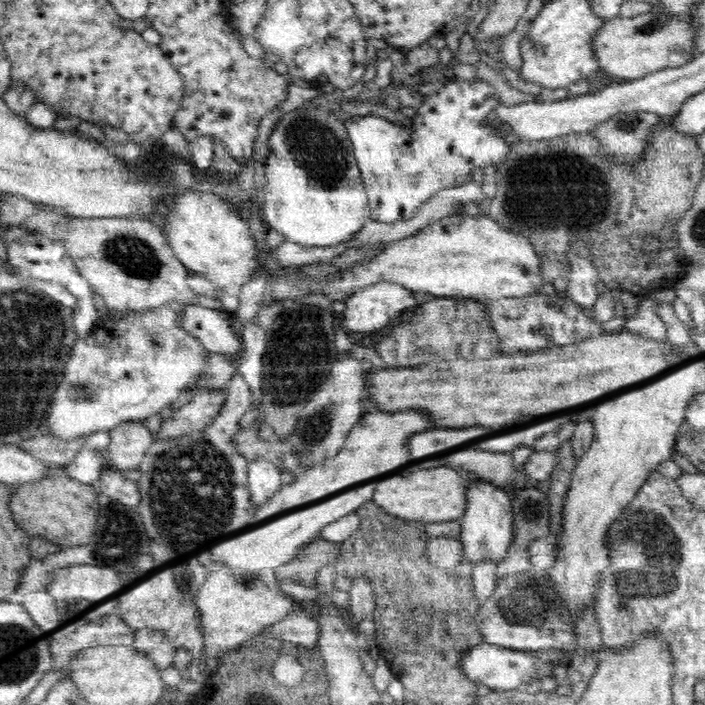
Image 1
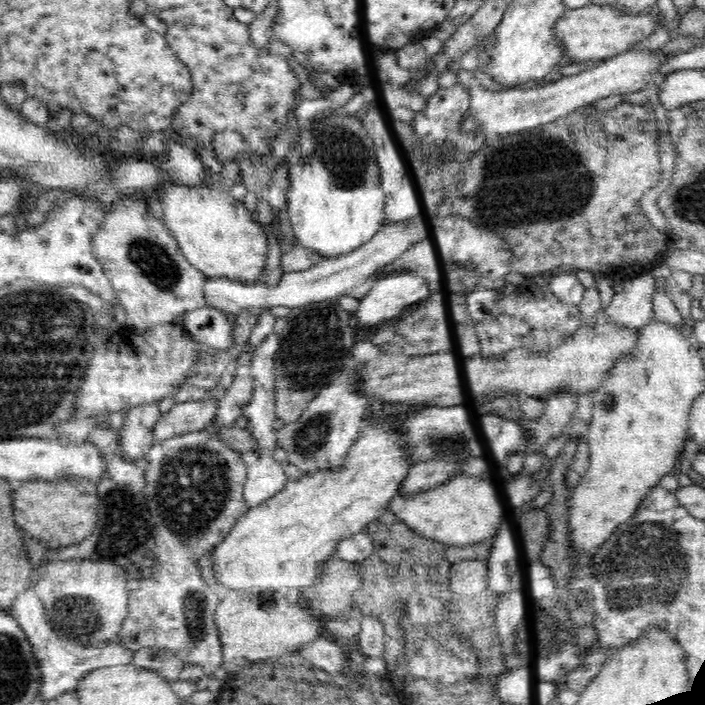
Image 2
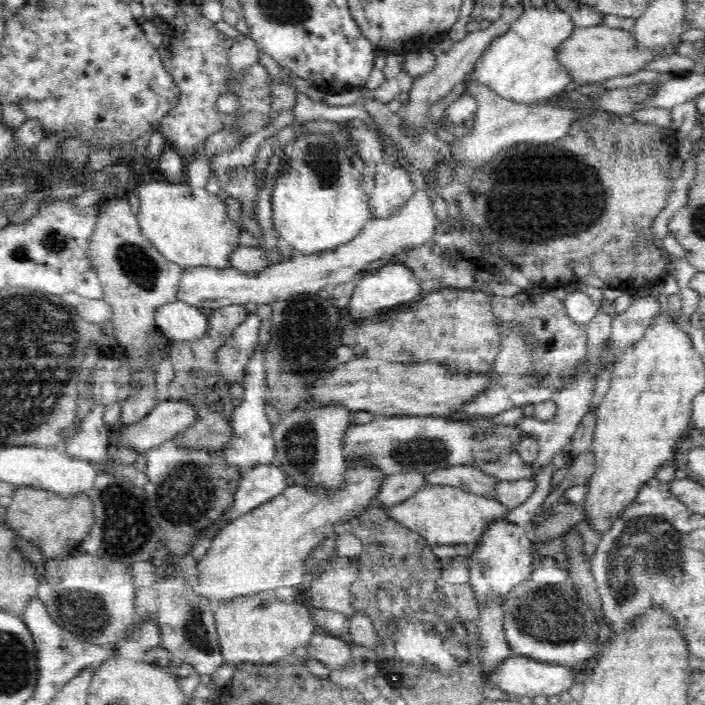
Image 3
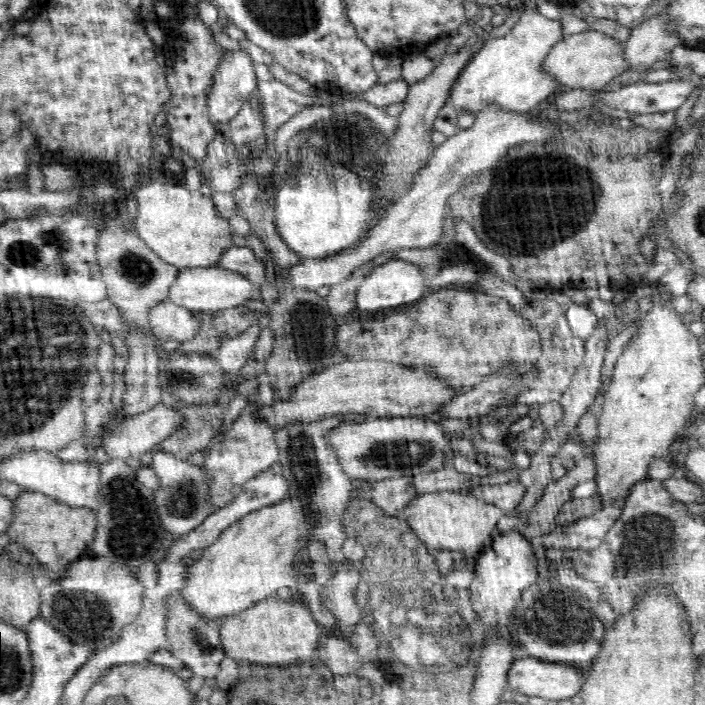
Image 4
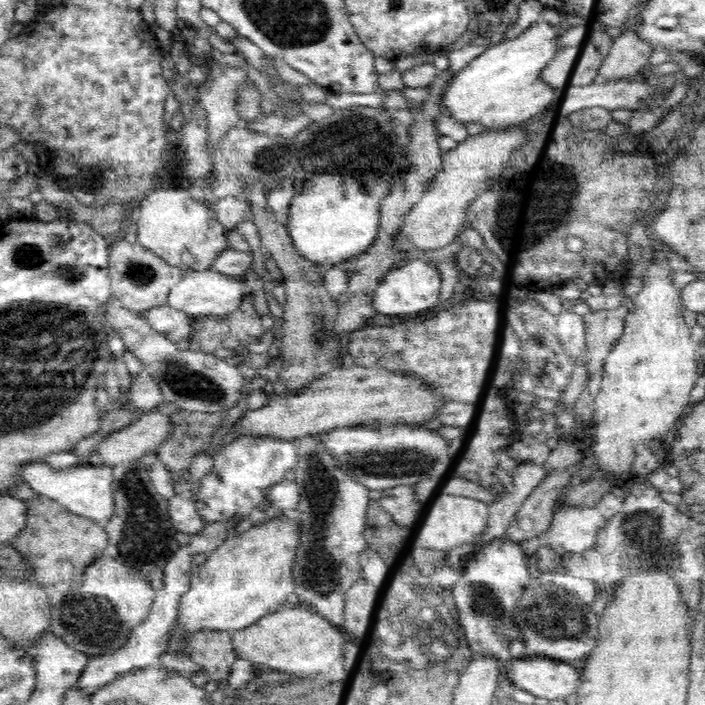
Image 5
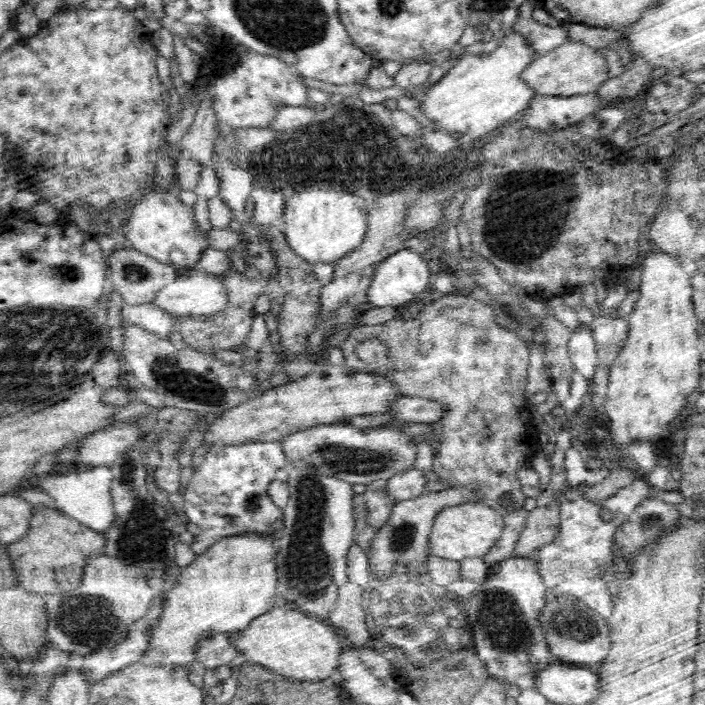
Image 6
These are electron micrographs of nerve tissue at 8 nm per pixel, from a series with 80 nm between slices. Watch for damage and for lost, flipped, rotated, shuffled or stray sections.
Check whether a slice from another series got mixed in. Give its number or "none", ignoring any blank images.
none

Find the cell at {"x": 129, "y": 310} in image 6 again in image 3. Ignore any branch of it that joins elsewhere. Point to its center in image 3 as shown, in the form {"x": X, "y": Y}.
{"x": 179, "y": 322}

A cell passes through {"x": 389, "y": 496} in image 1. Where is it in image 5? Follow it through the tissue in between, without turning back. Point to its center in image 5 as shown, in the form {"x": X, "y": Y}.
{"x": 439, "y": 522}

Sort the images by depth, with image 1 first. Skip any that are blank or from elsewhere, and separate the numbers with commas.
1, 2, 3, 4, 5, 6

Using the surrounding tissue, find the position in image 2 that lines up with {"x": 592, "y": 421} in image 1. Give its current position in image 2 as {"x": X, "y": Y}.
{"x": 591, "y": 437}

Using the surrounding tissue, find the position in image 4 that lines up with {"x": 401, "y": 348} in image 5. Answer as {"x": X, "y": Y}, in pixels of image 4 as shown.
{"x": 386, "y": 342}

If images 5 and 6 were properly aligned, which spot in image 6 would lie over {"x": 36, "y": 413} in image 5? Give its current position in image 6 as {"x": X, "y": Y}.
{"x": 32, "y": 412}

